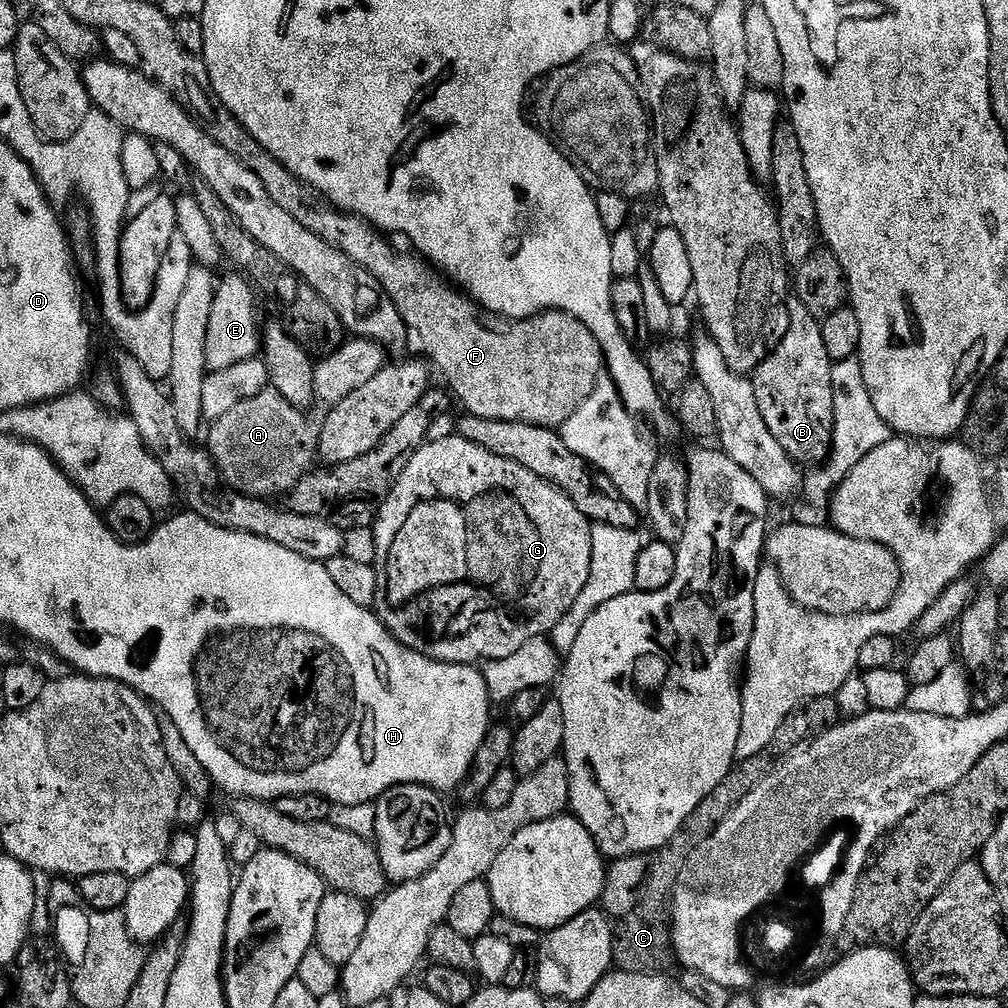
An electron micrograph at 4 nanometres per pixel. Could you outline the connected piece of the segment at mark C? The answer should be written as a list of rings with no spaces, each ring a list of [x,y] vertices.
[[[836,696],[814,698],[804,706],[804,714],[796,716],[791,713],[785,718],[772,739],[770,754],[765,752],[754,758],[739,761],[729,770],[726,778],[722,778],[722,782],[718,782],[718,786],[714,786],[714,790],[710,790],[710,794],[701,802],[698,810],[694,810],[694,814],[690,814],[690,818],[686,818],[686,822],[678,830],[678,834],[674,834],[674,838],[670,838],[668,846],[655,853],[652,873],[648,875],[648,884],[641,892],[639,902],[636,903],[630,914],[619,917],[614,928],[612,959],[619,971],[660,974],[674,964],[672,896],[676,893],[676,883],[682,870],[686,870],[686,862],[690,862],[694,850],[698,850],[698,846],[702,846],[702,842],[706,842],[706,838],[710,838],[710,834],[714,834],[714,830],[718,830],[718,826],[722,826],[724,819],[737,808],[742,802],[742,798],[746,798],[746,794],[750,794],[750,790],[754,790],[765,780],[774,767],[774,761],[783,761],[815,740],[814,730],[816,728],[818,728],[818,736],[820,736],[841,723],[842,715],[840,716],[840,708],[836,702],[838,702]]]

